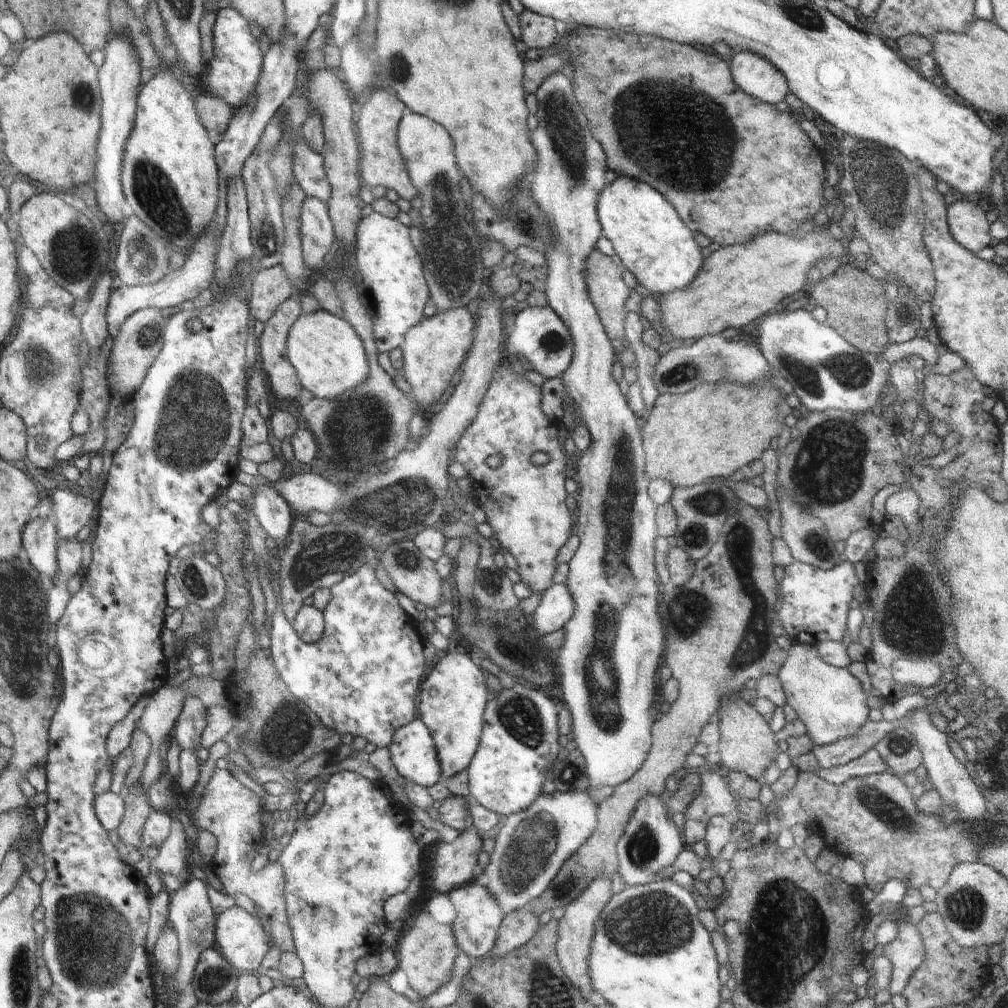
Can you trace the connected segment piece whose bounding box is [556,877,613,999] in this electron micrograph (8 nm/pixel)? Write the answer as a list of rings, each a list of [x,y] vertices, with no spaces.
[[[598,877],[582,892],[580,897],[565,906],[564,915],[558,920],[560,932],[556,944],[557,958],[560,960],[570,982],[574,984],[574,988],[578,989],[582,996],[586,996],[586,999],[590,993],[594,992],[588,970],[588,961],[595,924],[612,895],[612,878]]]

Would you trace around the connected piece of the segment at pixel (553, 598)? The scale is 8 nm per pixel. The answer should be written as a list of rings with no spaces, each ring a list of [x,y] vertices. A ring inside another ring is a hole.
[[[562,583],[549,586],[541,594],[539,607],[530,616],[532,626],[538,636],[546,636],[564,628],[574,610],[573,598],[569,588]]]

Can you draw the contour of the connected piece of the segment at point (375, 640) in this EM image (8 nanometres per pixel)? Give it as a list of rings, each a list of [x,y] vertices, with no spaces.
[[[365,562],[350,576],[330,587],[331,598],[324,610],[325,634],[316,644],[302,642],[297,637],[291,623],[286,620],[275,597],[275,609],[269,616],[266,611],[267,624],[271,637],[271,656],[281,678],[289,690],[302,699],[314,710],[326,728],[333,729],[339,735],[352,734],[353,737],[364,736],[367,742],[377,747],[392,744],[393,737],[400,728],[416,718],[416,690],[420,678],[424,676],[426,660],[424,646],[414,628],[411,616],[406,616],[398,606],[392,592],[388,592],[376,578],[374,567]]]

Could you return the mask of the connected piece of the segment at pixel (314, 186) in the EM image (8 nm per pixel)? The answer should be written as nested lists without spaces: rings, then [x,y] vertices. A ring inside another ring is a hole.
[[[302,135],[293,146],[293,176],[308,197],[318,197],[327,204],[330,185],[324,172],[323,156],[308,147]]]

